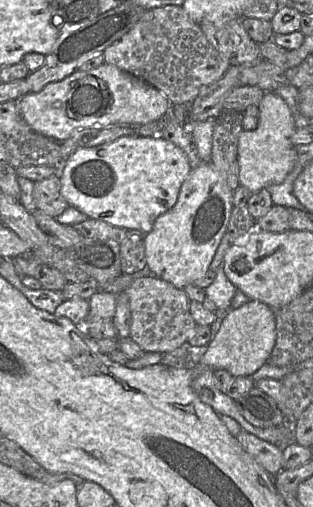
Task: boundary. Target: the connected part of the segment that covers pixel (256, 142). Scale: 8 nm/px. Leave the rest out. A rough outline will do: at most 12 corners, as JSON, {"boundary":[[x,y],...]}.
{"boundary":[[267,91],[259,124],[238,140],[239,183],[280,184],[297,155],[282,97]]}

